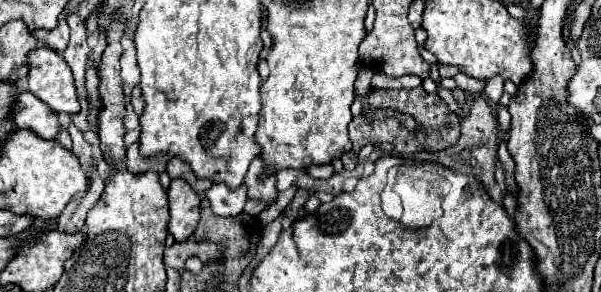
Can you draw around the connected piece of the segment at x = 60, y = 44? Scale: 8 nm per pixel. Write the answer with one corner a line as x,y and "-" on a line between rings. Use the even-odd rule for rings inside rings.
60,16
58,20
58,26
54,30
36,30
32,32
32,36
36,36
36,40
52,50
56,50
58,54
64,52
66,44
68,44
68,36
70,36
70,30
68,30
68,24
64,20
64,16

